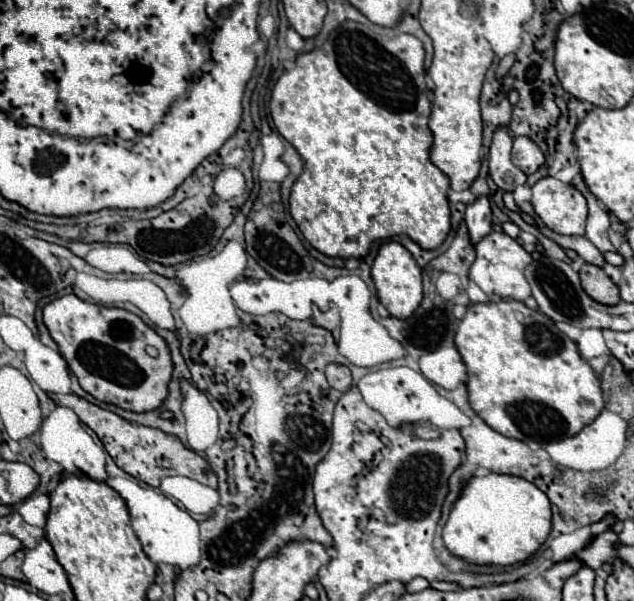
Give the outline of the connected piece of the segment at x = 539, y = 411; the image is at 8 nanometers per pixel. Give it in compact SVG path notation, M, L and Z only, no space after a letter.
M499 300L489 304L471 304L459 324L455 346L467 366L471 408L487 422L487 426L503 436L537 444L555 442L579 434L579 430L583 430L587 422L593 422L605 408L601 384L593 368L581 358L577 344L555 324L551 330L549 320L541 318L539 312L529 312L523 302Z

